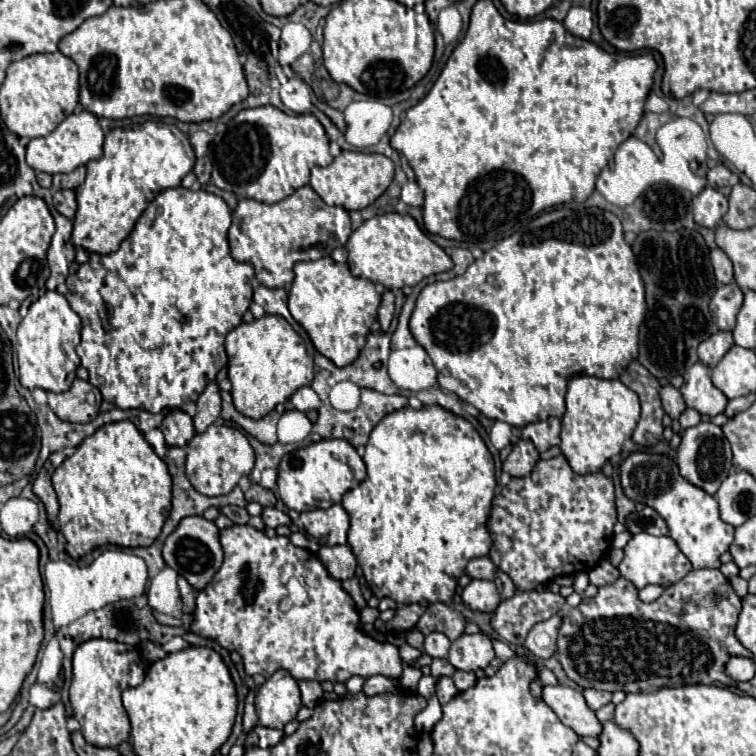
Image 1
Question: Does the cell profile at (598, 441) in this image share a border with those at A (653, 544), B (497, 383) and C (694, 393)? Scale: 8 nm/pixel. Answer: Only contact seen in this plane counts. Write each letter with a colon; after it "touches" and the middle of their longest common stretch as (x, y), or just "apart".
A: apart
B: touches (584, 374)
C: apart

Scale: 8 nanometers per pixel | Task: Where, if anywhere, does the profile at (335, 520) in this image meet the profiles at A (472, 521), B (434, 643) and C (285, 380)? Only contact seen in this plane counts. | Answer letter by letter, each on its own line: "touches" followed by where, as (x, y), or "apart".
A: touches (349, 522)
B: apart
C: apart

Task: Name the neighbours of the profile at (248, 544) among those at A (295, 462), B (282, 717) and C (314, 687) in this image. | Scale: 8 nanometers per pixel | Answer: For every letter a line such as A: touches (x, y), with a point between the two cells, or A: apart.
A: apart
B: touches (284, 670)
C: touches (310, 679)

